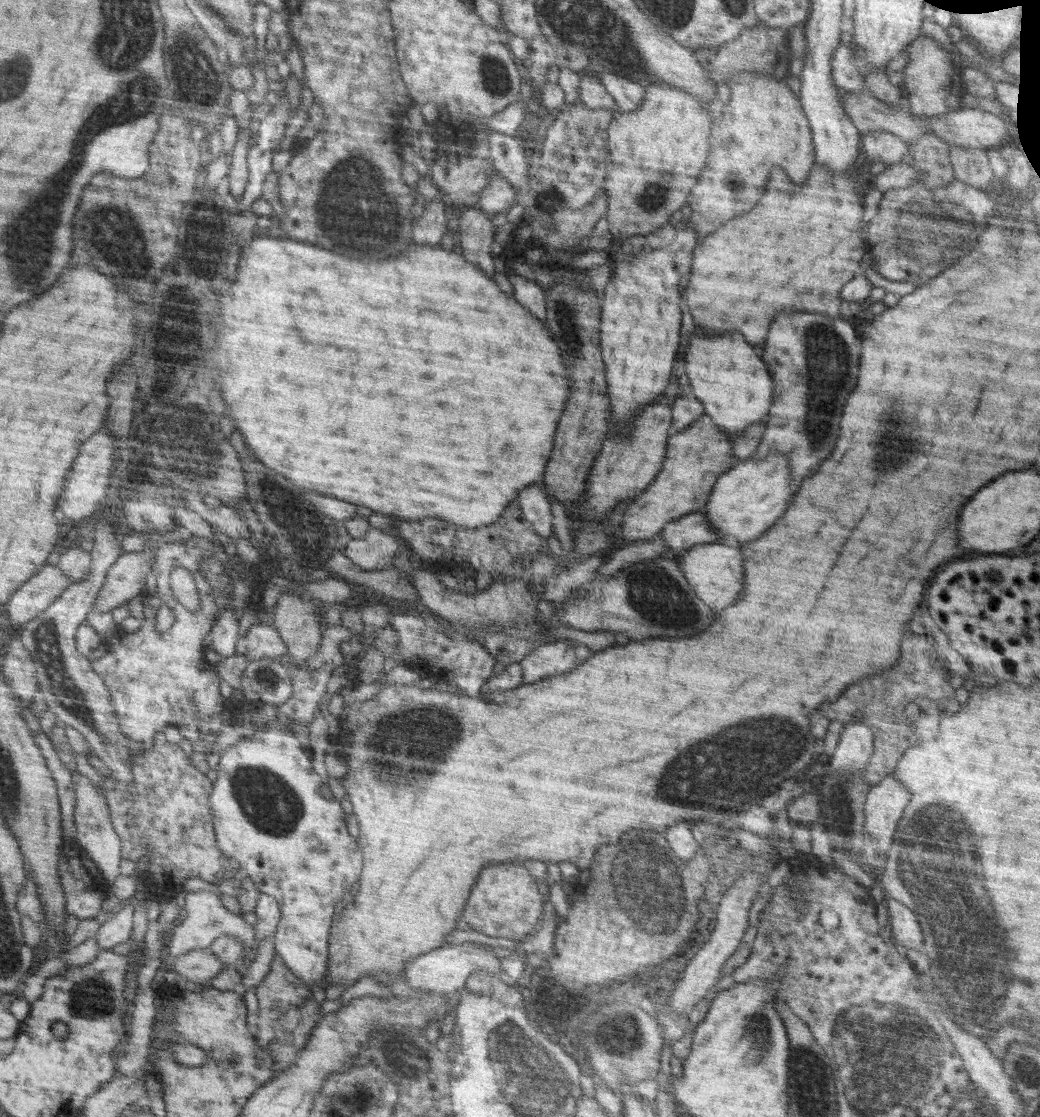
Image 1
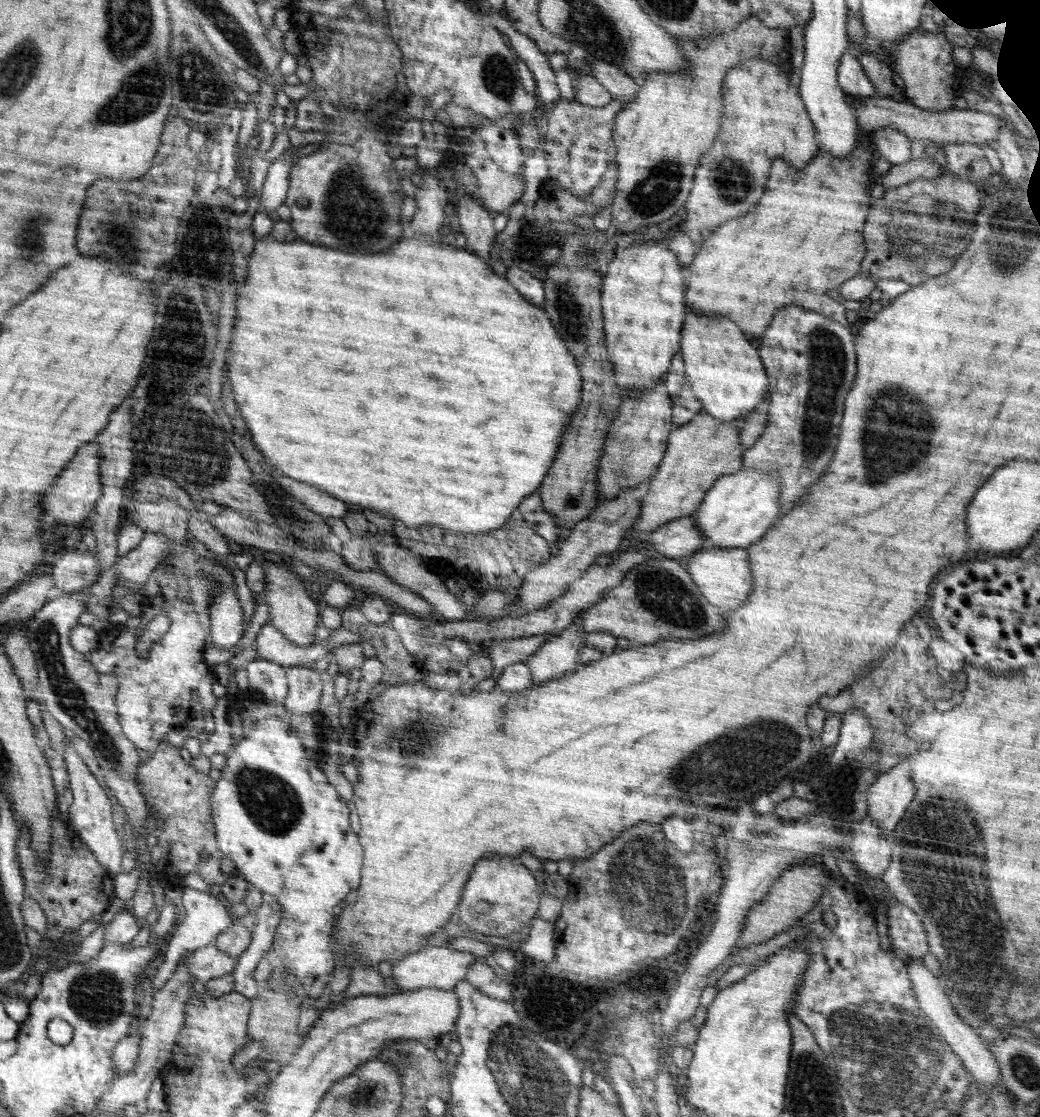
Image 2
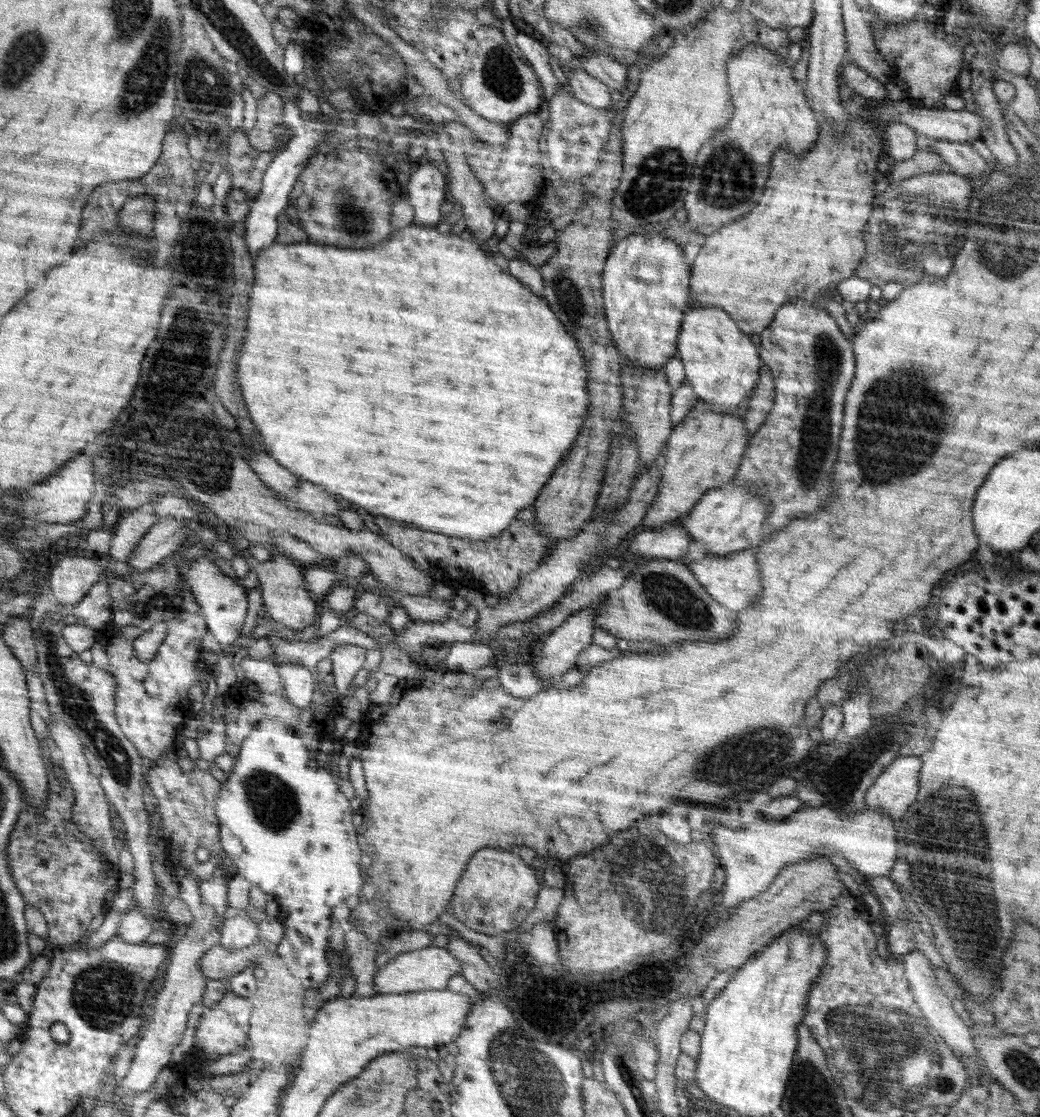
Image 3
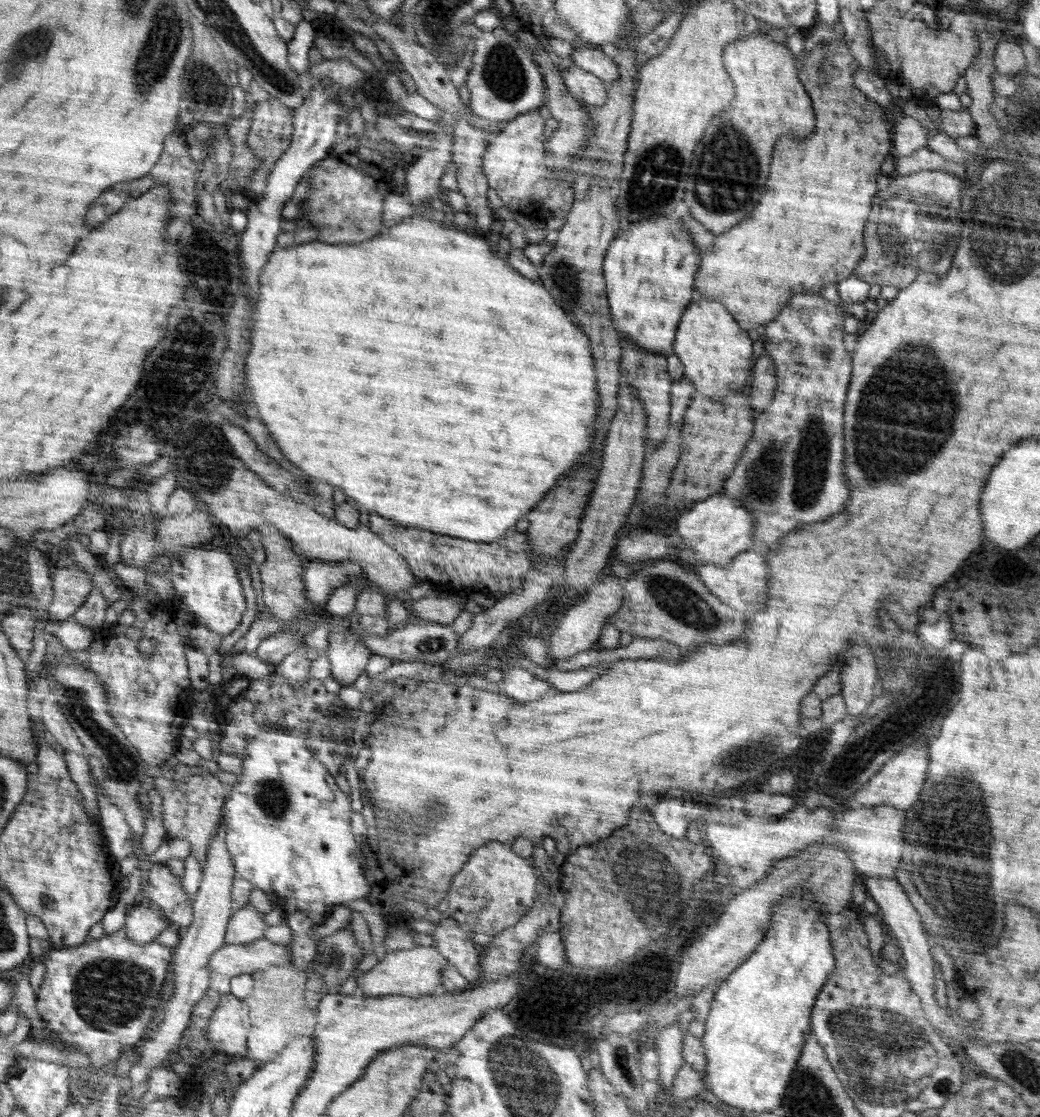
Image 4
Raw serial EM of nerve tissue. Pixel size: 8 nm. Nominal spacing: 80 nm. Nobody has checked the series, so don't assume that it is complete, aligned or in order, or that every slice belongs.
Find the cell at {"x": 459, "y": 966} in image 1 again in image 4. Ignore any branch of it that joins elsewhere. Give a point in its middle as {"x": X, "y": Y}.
{"x": 415, "y": 972}

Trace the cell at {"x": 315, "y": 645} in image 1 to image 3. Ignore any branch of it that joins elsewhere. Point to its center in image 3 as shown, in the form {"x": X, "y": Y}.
{"x": 284, "y": 596}

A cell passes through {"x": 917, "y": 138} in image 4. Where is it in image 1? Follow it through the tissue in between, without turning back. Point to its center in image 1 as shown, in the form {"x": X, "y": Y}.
{"x": 883, "y": 147}

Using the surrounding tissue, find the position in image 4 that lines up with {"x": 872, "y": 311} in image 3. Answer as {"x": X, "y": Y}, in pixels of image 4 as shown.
{"x": 872, "y": 311}

